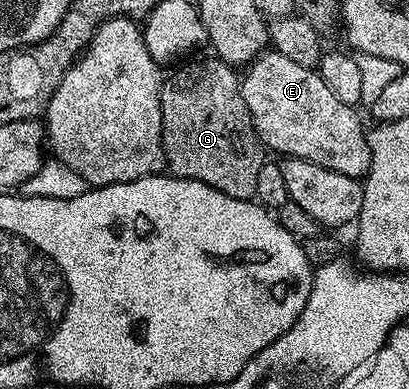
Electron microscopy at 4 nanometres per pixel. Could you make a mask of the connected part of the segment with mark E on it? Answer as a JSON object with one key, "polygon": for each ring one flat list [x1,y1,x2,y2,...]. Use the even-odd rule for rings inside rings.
{"polygon":[[266,51,244,70,241,94,266,150,274,149,285,157,319,163,319,167,339,171,339,175,361,179,368,173,373,152,367,129,357,118,358,110,343,103,343,99,323,83,317,69,299,67,299,63,287,59,287,55]]}

